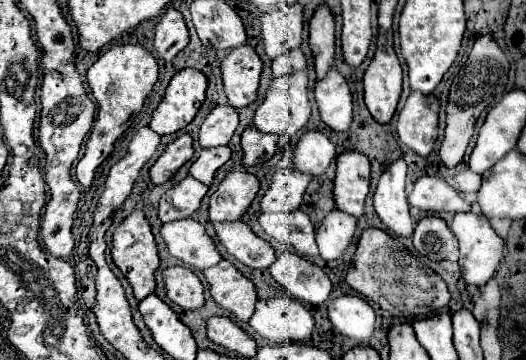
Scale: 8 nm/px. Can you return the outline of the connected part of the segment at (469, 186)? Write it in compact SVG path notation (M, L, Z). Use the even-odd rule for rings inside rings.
M466 170L458 176L454 176L454 184L456 184L456 190L462 192L462 194L468 194L468 196L474 196L480 188L480 180L482 176L480 174L474 174L472 170Z

